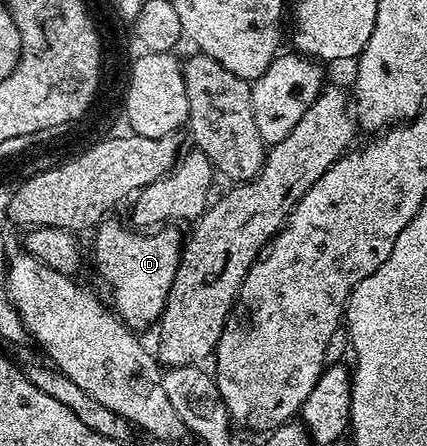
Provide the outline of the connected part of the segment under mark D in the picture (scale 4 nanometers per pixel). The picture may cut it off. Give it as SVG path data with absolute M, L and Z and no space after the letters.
M104 219L93 232L95 234L95 268L99 271L100 278L107 283L108 290L111 291L110 307L115 315L132 330L147 328L150 324L151 327L158 325L159 318L165 310L165 302L169 298L169 286L173 286L173 274L177 274L179 256L183 253L181 235L179 236L178 230L175 229L178 227L163 226L158 230L132 230L126 223L118 224L111 219Z

